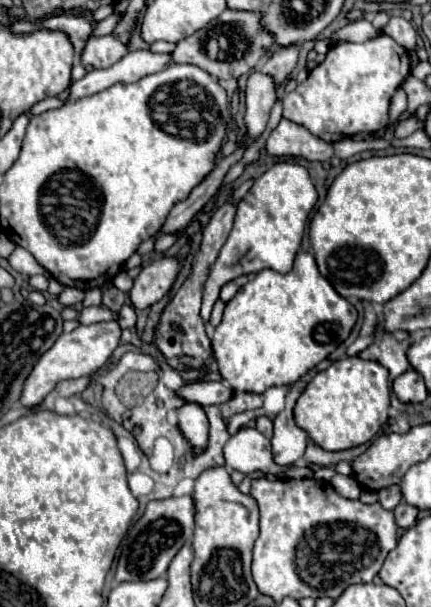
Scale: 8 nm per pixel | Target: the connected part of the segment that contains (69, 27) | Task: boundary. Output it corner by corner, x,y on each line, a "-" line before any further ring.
53,16
49,20
45,20
41,24
41,28
49,28
49,30
61,30
65,34
69,34
73,46
75,46
75,52
81,54
89,36
91,36
91,22
87,22
85,18
81,16

